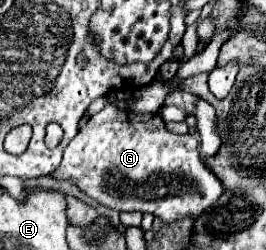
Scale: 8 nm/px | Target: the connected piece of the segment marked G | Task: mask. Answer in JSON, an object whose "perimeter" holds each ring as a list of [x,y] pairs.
{"perimeter":[[[107,104],[89,118],[67,144],[63,162],[51,176],[75,184],[89,198],[111,210],[151,212],[165,222],[175,222],[185,216],[197,218],[225,190],[201,158],[195,136],[169,132],[159,114],[127,112],[113,104]]]}

